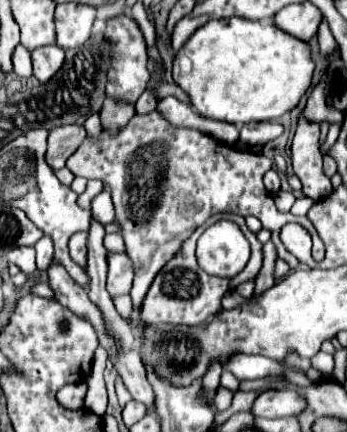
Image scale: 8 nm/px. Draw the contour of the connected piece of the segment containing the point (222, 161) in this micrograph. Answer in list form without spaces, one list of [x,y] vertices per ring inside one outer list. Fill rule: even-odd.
[[[151,111],[149,115],[135,115],[115,137],[103,131],[97,139],[85,139],[83,145],[67,159],[67,169],[75,175],[101,179],[111,187],[127,255],[135,267],[135,281],[129,293],[135,315],[141,311],[141,301],[145,299],[153,277],[157,277],[165,263],[177,255],[177,249],[181,249],[189,235],[213,213],[225,211],[241,217],[257,217],[263,227],[271,231],[271,241],[277,247],[279,259],[287,261],[291,269],[295,269],[299,261],[279,241],[279,231],[289,221],[297,221],[307,227],[313,237],[313,259],[321,261],[325,257],[323,241],[307,219],[301,221],[295,215],[283,215],[277,211],[275,201],[261,179],[271,167],[273,161],[265,155],[235,149],[217,139],[213,141],[211,135],[199,129],[171,127],[157,111]],[[149,145],[153,145],[153,155],[141,155],[139,151]]]

